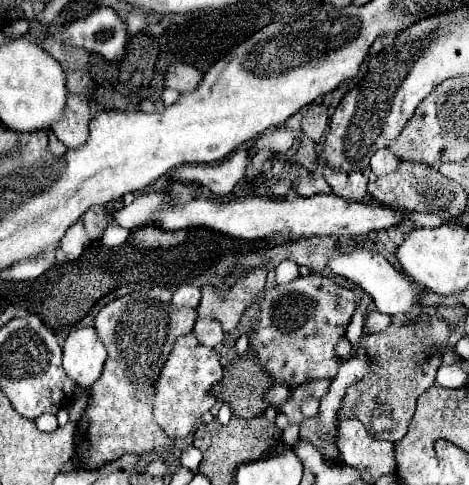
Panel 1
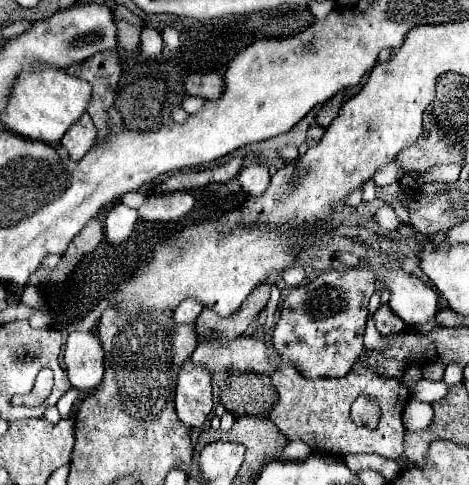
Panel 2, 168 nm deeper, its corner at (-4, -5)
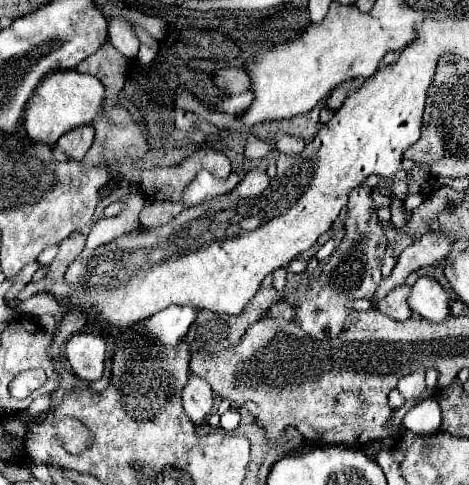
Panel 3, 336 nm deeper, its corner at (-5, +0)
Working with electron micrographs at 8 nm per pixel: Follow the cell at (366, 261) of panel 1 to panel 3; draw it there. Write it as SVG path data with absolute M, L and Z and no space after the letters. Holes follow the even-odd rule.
M419 277L409 295L409 307L423 319L441 323L445 321L451 311L449 311L449 295L447 291L433 279L433 277Z

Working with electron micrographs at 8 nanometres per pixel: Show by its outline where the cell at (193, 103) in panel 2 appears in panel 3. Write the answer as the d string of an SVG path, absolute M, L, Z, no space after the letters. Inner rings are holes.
M245 91L245 93L241 93L241 95L231 95L231 97L227 97L227 99L223 99L223 101L219 101L217 103L217 109L219 111L223 111L223 113L227 113L227 115L243 115L245 113L245 109L251 105L251 101L253 101L253 93L251 91Z

